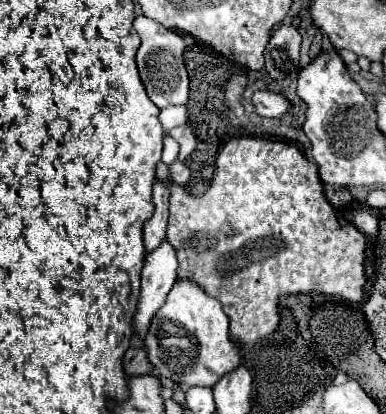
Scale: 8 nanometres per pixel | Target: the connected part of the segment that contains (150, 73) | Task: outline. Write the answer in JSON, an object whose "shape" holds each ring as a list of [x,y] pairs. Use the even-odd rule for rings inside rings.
{"shape":[[[137,16],[133,22],[137,34],[141,36],[141,46],[137,50],[137,68],[139,76],[145,84],[145,90],[151,98],[151,102],[157,108],[167,108],[171,104],[187,104],[189,98],[189,74],[183,62],[183,52],[189,46],[189,38],[185,34],[179,34],[175,30],[165,28],[157,20],[151,20],[147,16]]]}

